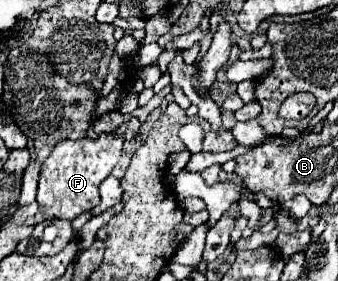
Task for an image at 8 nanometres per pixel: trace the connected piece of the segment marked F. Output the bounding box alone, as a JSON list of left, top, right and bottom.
[39,134,123,220]

